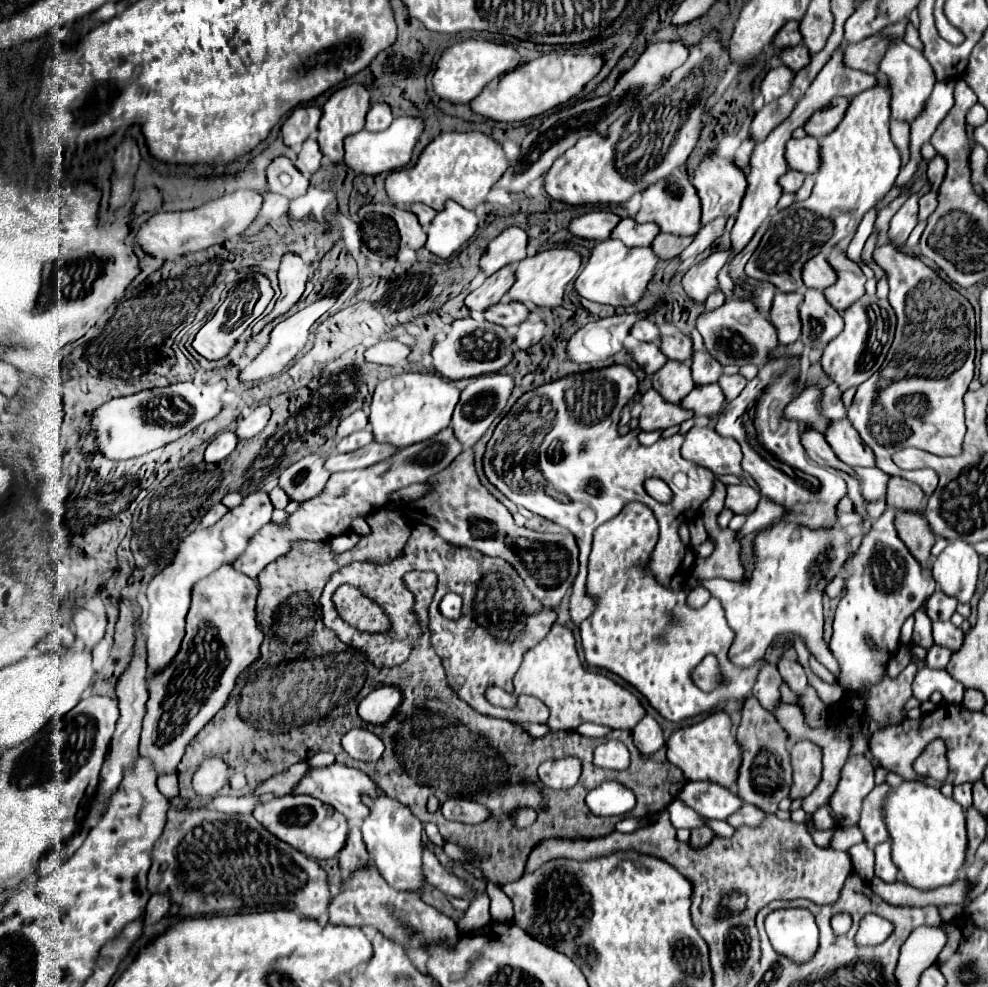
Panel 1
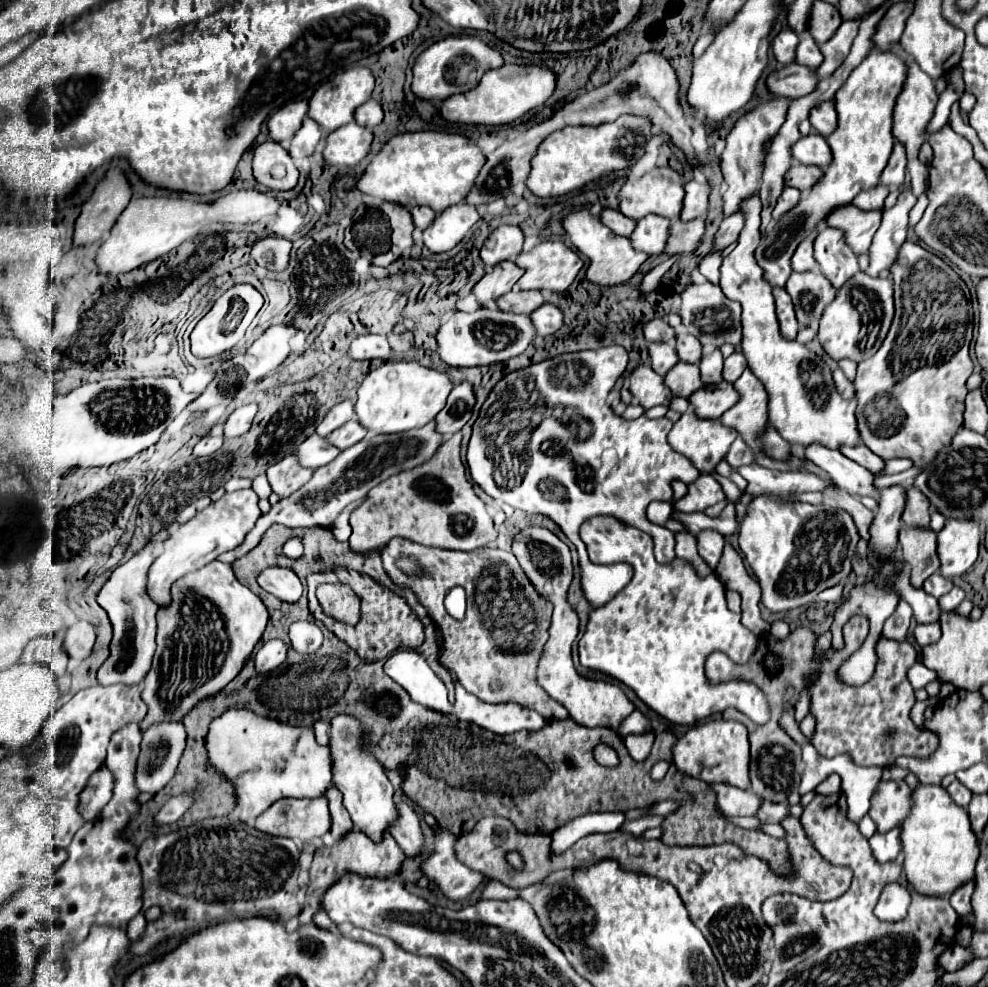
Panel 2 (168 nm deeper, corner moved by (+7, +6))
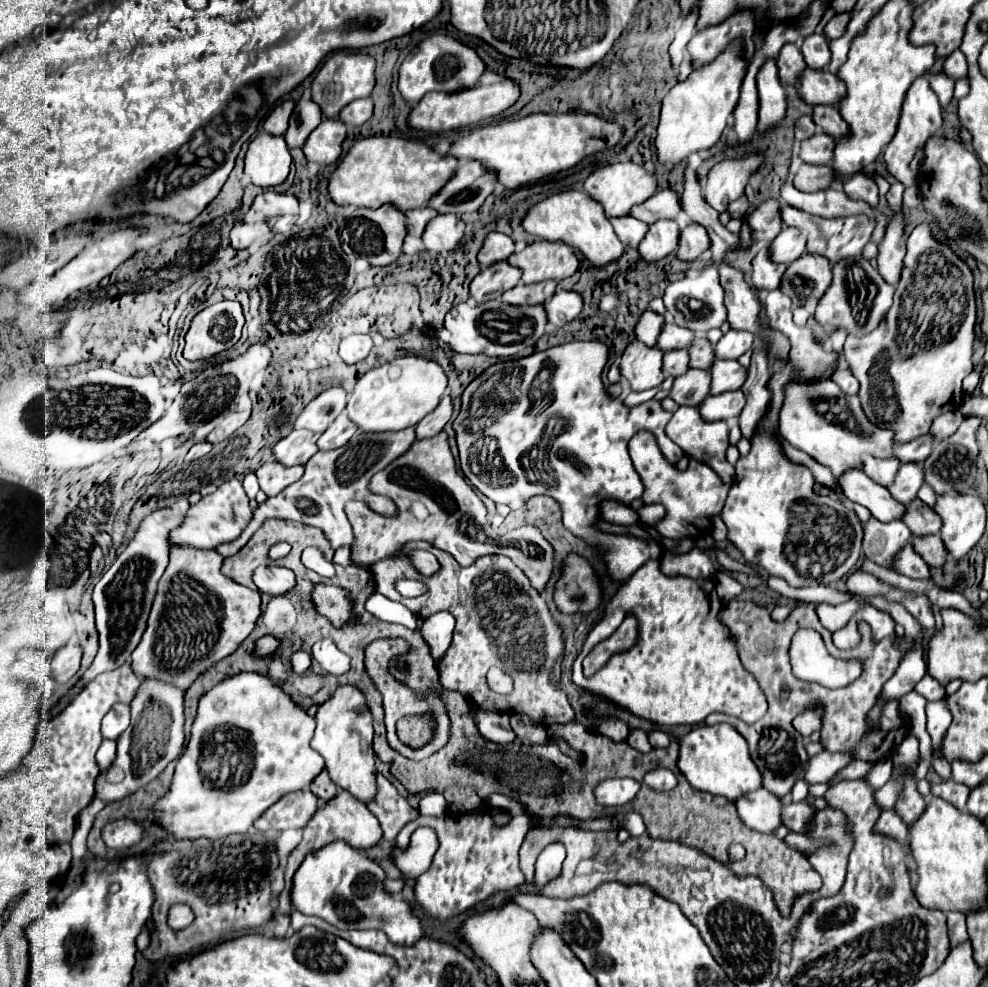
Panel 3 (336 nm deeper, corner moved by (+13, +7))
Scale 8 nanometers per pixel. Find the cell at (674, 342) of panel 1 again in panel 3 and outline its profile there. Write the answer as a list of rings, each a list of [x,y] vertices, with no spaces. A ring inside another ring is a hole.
[[[695,337],[695,341],[691,341],[689,353],[691,353],[691,367],[711,369],[715,361],[715,353],[713,353],[713,345],[705,337]]]

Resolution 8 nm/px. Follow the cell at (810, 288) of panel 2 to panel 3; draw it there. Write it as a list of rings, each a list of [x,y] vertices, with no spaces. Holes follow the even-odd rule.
[[[803,253],[787,265],[781,279],[781,291],[791,297],[793,305],[809,305],[819,301],[831,283],[829,259],[815,253]]]

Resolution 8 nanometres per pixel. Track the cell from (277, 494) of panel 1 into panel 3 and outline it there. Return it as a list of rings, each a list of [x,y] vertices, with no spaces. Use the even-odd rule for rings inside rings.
[[[255,473],[245,475],[245,479],[243,479],[243,489],[245,489],[245,493],[249,495],[249,499],[255,499],[255,495],[257,495],[257,491],[259,491],[259,483],[257,483]]]

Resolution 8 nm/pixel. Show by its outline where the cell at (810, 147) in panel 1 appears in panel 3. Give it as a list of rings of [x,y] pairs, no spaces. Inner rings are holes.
[[[817,133],[805,141],[801,141],[799,157],[809,165],[831,165],[833,163],[835,139],[827,133]]]

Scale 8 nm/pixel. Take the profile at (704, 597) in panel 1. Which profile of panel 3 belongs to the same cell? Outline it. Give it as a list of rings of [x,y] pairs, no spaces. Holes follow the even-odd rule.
[[[649,431],[635,433],[635,437],[629,441],[629,455],[631,455],[631,461],[637,469],[637,473],[643,479],[643,485],[645,485],[645,493],[641,497],[643,503],[645,505],[661,503],[665,507],[665,517],[655,523],[655,529],[663,537],[695,539],[695,537],[699,537],[699,535],[703,535],[711,529],[713,517],[717,513],[721,513],[731,485],[723,483],[721,477],[709,465],[691,459],[689,467],[685,471],[679,471],[675,465],[671,465],[663,457],[663,453],[661,453],[661,449],[655,441],[655,435],[649,433]],[[679,475],[687,475],[685,481]],[[707,509],[709,509],[709,513],[707,513]]]

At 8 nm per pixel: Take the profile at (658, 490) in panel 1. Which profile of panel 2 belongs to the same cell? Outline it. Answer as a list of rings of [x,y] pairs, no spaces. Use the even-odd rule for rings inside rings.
[[[652,501],[647,507],[647,518],[655,524],[663,525],[673,512],[670,502]]]

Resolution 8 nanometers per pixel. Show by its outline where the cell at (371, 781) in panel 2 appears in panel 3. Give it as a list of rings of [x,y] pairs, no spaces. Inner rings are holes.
[[[339,685],[337,691],[323,705],[319,705],[315,719],[317,719],[317,729],[311,739],[311,745],[313,745],[313,749],[317,749],[323,755],[325,767],[331,773],[331,779],[341,789],[351,791],[351,795],[355,795],[359,801],[367,803],[375,795],[377,785],[375,785],[375,753],[373,753],[373,717],[367,707],[365,695],[355,685]]]

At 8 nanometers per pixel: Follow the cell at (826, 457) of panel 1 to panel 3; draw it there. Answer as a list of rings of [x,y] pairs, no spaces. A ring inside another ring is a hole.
[[[851,471],[843,481],[839,481],[843,493],[853,503],[859,503],[871,511],[875,519],[881,523],[889,523],[895,519],[903,519],[905,505],[899,503],[891,493],[887,493],[885,487],[869,479],[863,471]]]

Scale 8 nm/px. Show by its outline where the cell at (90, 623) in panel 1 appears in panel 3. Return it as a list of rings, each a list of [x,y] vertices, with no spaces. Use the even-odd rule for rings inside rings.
[[[65,645],[63,649],[59,649],[53,657],[53,663],[51,663],[53,681],[57,685],[67,683],[79,671],[79,661],[81,661],[81,647]]]

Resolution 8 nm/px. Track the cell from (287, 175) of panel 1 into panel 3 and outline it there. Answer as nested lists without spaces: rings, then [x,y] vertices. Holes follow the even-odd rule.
[[[259,133],[245,155],[245,173],[259,187],[275,187],[281,185],[291,167],[289,147],[283,137],[275,137],[271,133]]]

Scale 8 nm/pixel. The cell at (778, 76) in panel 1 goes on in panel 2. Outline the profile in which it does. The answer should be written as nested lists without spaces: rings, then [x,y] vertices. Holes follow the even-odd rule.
[[[795,62],[787,64],[781,70],[773,70],[767,76],[767,90],[773,96],[789,98],[789,100],[809,94],[815,88],[815,84],[817,84],[817,78],[811,72],[811,68],[795,64]]]

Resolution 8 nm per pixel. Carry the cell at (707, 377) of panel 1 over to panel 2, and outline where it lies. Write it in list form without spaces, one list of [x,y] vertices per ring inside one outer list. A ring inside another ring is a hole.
[[[719,350],[705,354],[699,360],[699,370],[701,370],[701,380],[705,384],[717,384],[721,382],[721,370],[723,370],[723,356]]]

